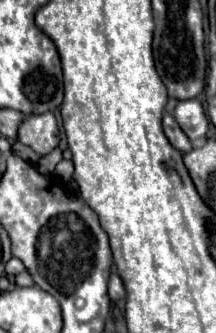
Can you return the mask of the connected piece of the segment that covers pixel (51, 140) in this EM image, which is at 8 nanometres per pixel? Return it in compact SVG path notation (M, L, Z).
M53 112L25 116L25 120L19 124L17 140L33 148L39 156L49 154L59 144L59 128Z

